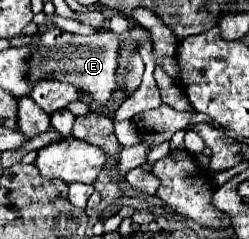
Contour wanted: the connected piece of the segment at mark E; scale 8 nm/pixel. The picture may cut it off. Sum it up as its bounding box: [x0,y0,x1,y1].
[27,26,119,108]

